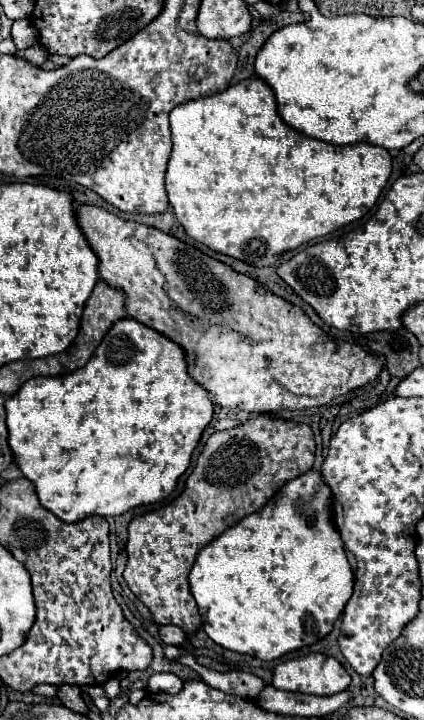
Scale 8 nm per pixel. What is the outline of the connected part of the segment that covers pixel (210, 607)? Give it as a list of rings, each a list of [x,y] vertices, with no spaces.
[[[311,470],[291,482],[287,482],[281,492],[277,494],[277,498],[273,498],[265,510],[259,510],[255,514],[249,514],[245,516],[243,520],[239,520],[235,526],[227,528],[221,536],[217,536],[213,542],[209,542],[199,554],[197,554],[197,560],[191,568],[191,574],[189,574],[189,584],[191,584],[191,594],[195,596],[197,600],[197,606],[199,606],[199,612],[201,612],[201,618],[203,618],[203,630],[207,632],[207,636],[227,648],[227,650],[233,650],[233,652],[239,652],[239,654],[249,654],[249,656],[255,656],[259,660],[275,660],[275,658],[281,658],[285,656],[287,652],[293,652],[293,650],[299,650],[303,646],[311,646],[315,644],[317,640],[325,638],[331,630],[333,630],[333,624],[335,620],[341,616],[345,604],[349,602],[351,594],[353,594],[353,572],[351,572],[351,566],[347,562],[347,556],[345,556],[345,550],[343,550],[343,542],[341,542],[341,536],[339,532],[335,530],[333,526],[333,518],[331,518],[331,490],[329,486],[323,482],[321,474],[317,470]]]

